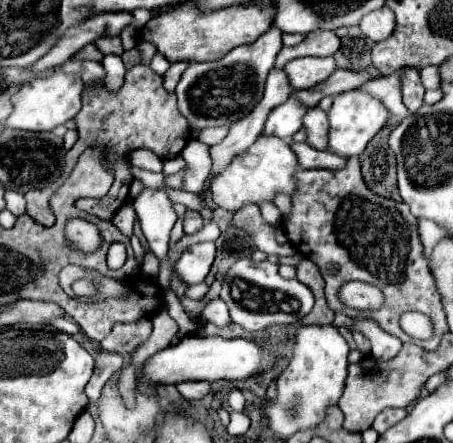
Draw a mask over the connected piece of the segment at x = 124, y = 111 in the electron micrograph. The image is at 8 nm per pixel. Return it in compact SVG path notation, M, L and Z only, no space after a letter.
M135 66L127 72L125 76L125 84L119 92L107 92L103 86L85 92L83 94L83 108L77 114L77 130L79 130L79 140L75 142L75 146L65 154L65 174L61 174L61 178L57 182L53 182L53 186L45 186L45 190L29 190L25 194L27 200L27 214L39 222L41 226L53 226L55 224L55 216L49 210L49 196L53 194L53 190L57 190L63 180L69 176L69 172L73 170L77 158L81 156L81 152L85 148L101 148L101 158L103 162L107 162L107 166L113 170L113 186L111 190L101 198L79 198L75 202L75 206L79 210L85 210L101 220L111 220L113 214L125 204L127 196L129 196L129 186L131 186L131 172L127 166L127 158L131 150L137 148L149 148L153 150L161 160L165 158L173 158L177 156L177 152L181 152L185 148L185 144L189 142L189 124L185 122L185 118L181 118L179 110L177 110L177 98L173 92L167 92L163 88L163 78L159 74L155 74L149 66Z

